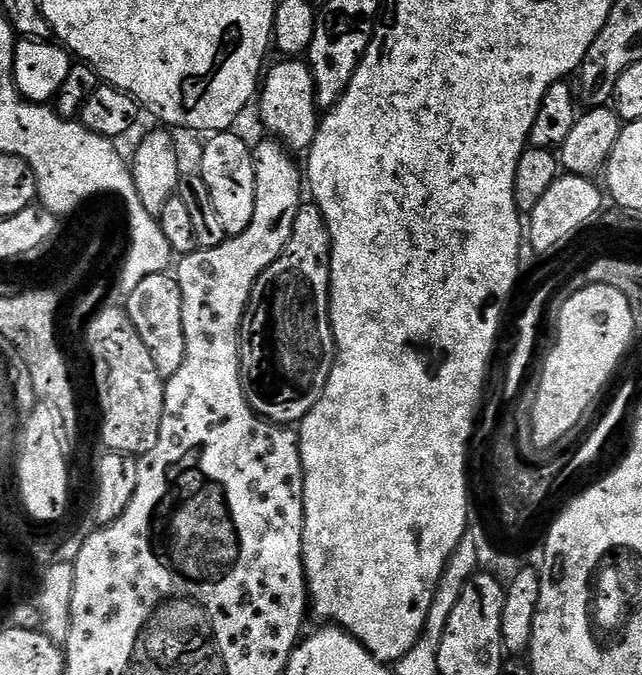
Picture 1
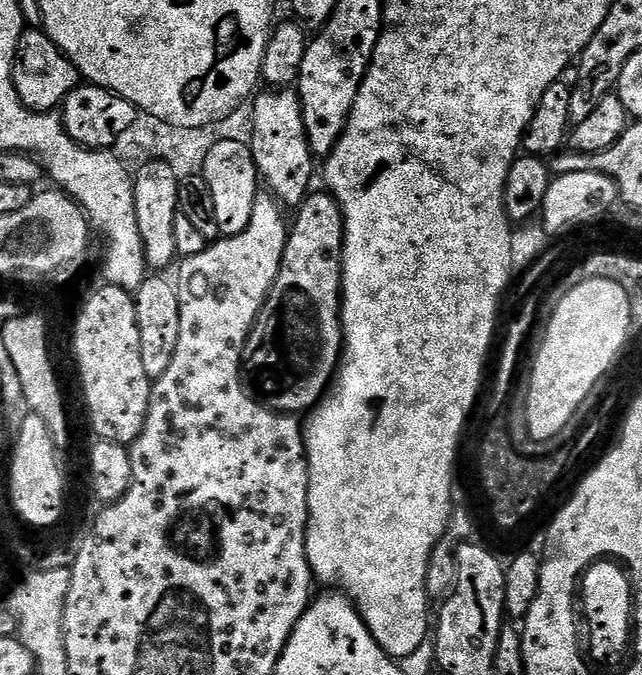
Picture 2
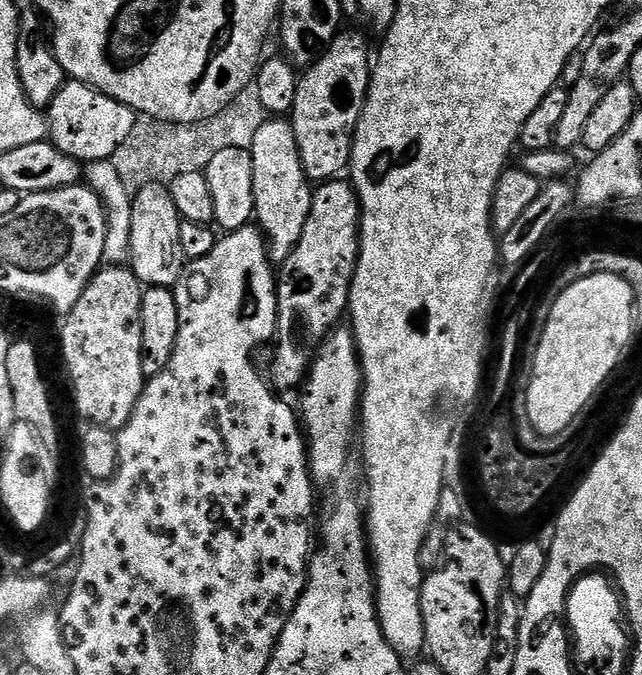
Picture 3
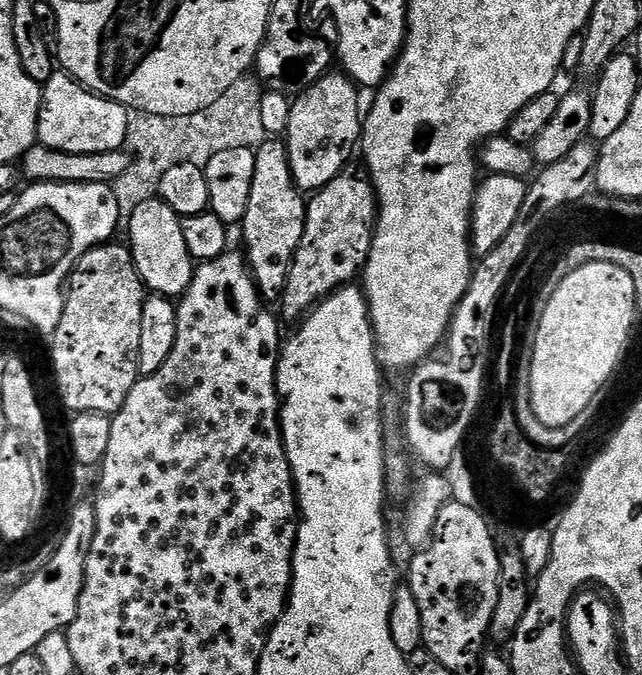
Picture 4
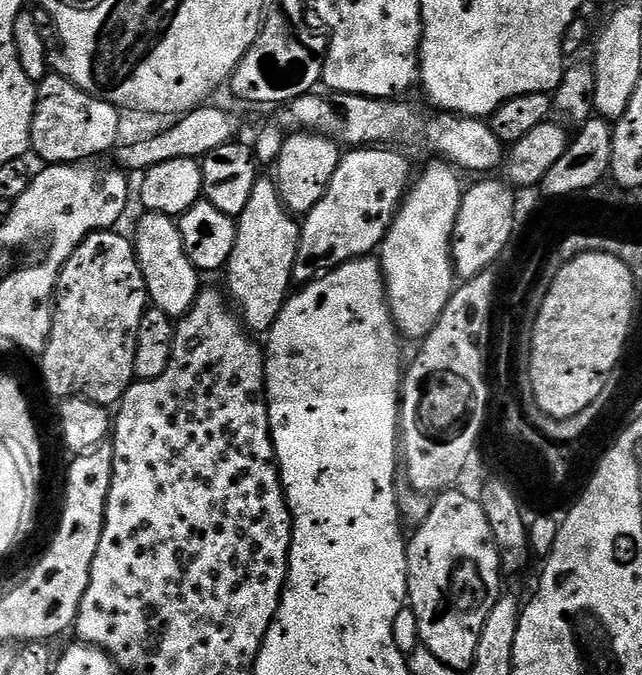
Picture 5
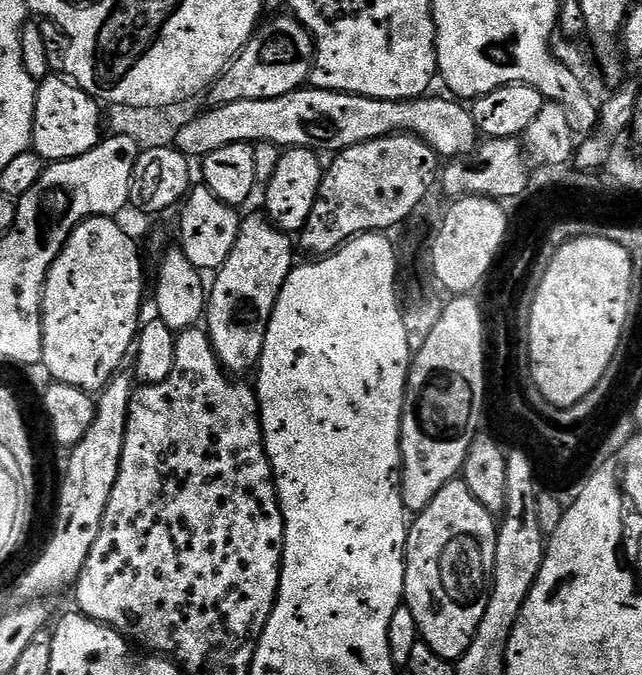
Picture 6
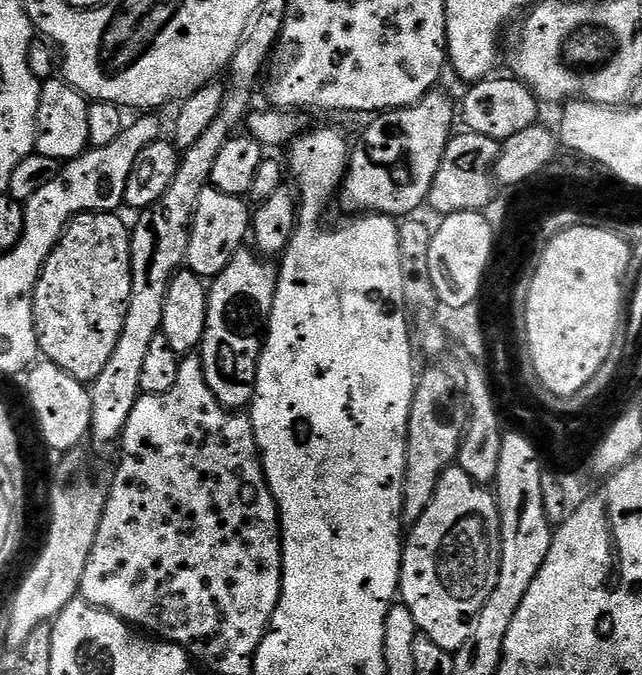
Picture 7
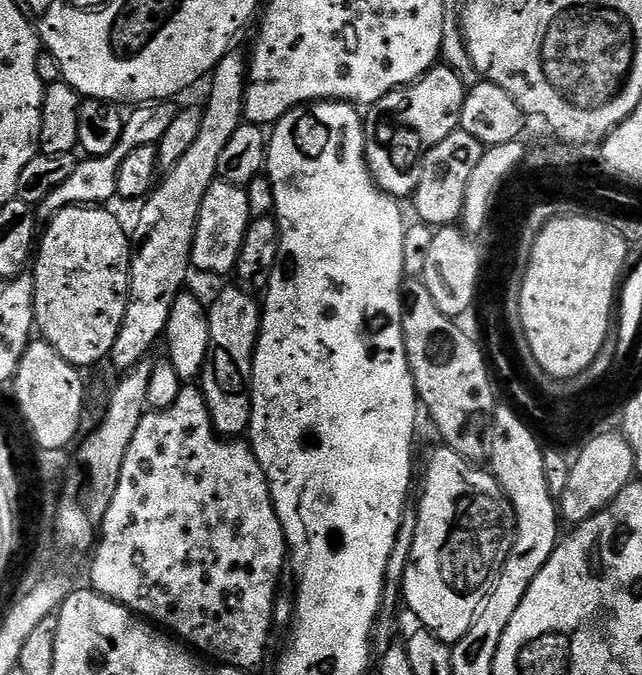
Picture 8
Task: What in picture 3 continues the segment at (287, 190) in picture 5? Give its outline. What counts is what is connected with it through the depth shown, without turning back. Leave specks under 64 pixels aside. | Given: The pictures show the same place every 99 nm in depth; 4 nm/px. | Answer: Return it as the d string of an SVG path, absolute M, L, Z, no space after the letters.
M341 30L334 38L334 42L330 42L328 49L313 64L307 65L297 79L290 123L294 130L294 138L298 140L298 154L302 158L302 166L309 181L323 182L337 179L343 173L340 171L343 168L345 171L349 167L352 159L352 139L368 93L369 75L370 52L368 56L367 38L360 32Z

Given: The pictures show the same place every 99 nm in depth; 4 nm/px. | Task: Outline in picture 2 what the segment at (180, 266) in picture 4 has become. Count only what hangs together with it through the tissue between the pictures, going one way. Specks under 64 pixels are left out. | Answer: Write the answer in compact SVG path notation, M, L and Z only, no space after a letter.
M150 159L141 163L134 172L132 189L134 190L134 214L138 234L142 236L144 247L144 263L149 269L164 270L171 260L177 259L174 246L174 218L178 211L178 186L179 179L175 170L163 160Z

